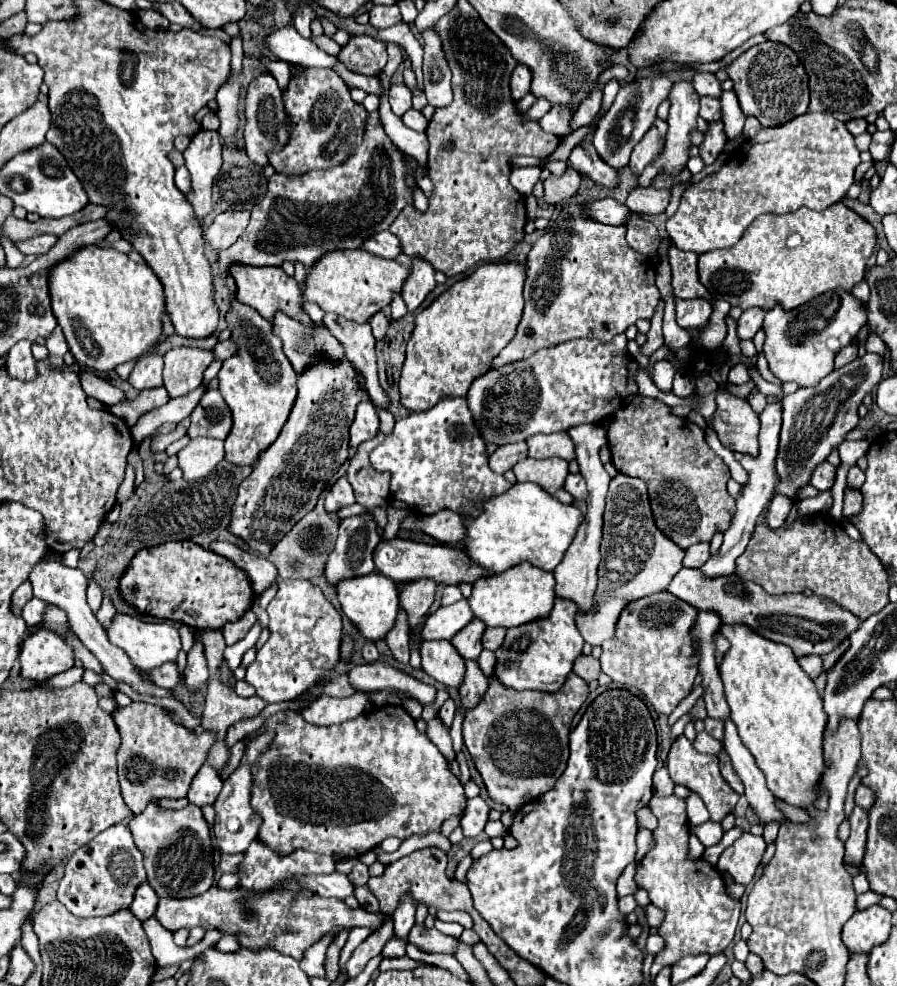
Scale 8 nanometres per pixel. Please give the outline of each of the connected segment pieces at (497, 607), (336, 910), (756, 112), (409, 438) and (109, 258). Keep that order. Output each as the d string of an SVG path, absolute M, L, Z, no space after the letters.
M521 562L513 568L507 568L505 572L475 580L473 592L467 598L467 602L473 614L481 618L487 626L513 628L537 618L545 618L553 608L553 598L555 598L553 574Z
M211 886L205 894L197 898L185 898L185 900L159 900L155 918L171 932L179 928L193 928L193 926L205 926L221 928L227 934L237 934L241 944L245 948L275 948L281 954L293 956L295 960L301 960L303 952L315 944L323 934L327 932L339 932L341 928L355 928L355 926L367 926L367 928L379 928L381 920L377 914L357 908L351 910L341 900L333 898L299 898L295 892L267 892L267 894L247 894L239 888L233 890L221 890L217 886Z
M769 40L763 44L755 44L739 58L735 58L729 66L725 66L725 72L735 84L733 90L739 98L745 116L755 116L761 122L761 126L779 126L807 112L809 106L807 74L795 52L785 44Z
M465 398L441 400L431 410L413 412L411 416L397 420L393 434L371 452L371 464L381 472L391 472L391 498L407 502L419 514L435 514L441 508L451 508L457 514L477 514L477 510L473 508L475 502L497 496L511 486L503 476L495 474L487 466L485 444L473 424Z
M89 244L85 248L79 248L73 256L57 262L49 270L49 296L53 314L57 318L57 324L63 328L69 350L73 352L75 360L87 368L109 372L123 362L135 360L161 338L163 286L159 278L149 266L135 264L127 254L121 254L115 248Z

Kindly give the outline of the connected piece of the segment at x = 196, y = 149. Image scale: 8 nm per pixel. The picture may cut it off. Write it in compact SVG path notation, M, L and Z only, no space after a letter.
M199 130L189 148L183 152L187 168L193 180L193 192L189 202L197 216L205 216L211 210L211 186L221 168L221 136L215 130Z

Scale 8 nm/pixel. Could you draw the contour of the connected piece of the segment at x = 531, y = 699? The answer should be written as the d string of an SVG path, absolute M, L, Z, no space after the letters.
M573 672L559 692L551 694L537 690L517 692L489 678L489 688L481 704L465 714L463 740L495 804L503 804L511 812L517 812L525 804L523 798L527 794L539 798L553 788L567 766L571 720L587 694L587 682Z

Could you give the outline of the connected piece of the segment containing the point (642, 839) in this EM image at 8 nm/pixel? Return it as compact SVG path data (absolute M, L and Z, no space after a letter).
M639 830L637 834L637 846L639 846L639 858L651 848L651 830Z

